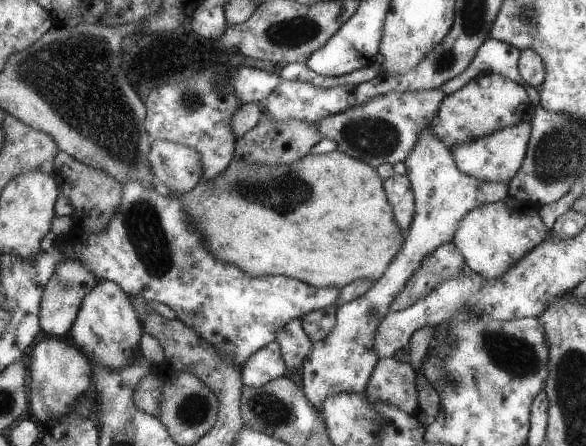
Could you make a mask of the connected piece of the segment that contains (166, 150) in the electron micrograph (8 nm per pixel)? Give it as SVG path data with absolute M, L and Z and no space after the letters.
M154 140L147 156L155 183L170 193L193 191L203 177L201 155L194 148L170 140Z

